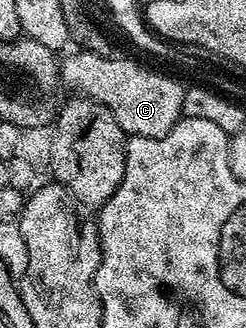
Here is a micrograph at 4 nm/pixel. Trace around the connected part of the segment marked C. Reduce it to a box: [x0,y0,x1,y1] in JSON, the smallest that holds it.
[60,49,185,137]

